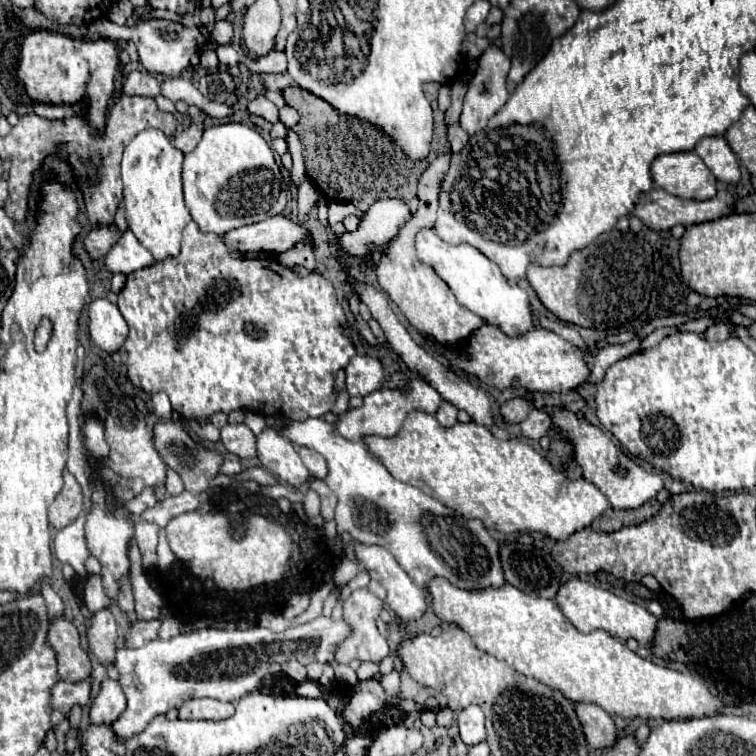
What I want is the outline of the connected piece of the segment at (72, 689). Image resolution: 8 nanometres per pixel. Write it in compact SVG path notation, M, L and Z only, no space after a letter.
M80 680L80 682L58 682L52 688L52 708L64 712L66 716L74 706L86 708L90 704L90 686L92 680Z

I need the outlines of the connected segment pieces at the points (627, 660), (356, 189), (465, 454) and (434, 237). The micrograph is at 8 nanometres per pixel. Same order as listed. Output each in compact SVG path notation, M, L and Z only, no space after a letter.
M434 578L434 580L430 582L430 590L428 590L426 598L428 598L428 604L432 606L434 614L436 614L440 620L458 624L466 634L472 636L472 640L476 642L476 646L478 646L480 650L488 652L490 656L494 656L494 658L498 658L498 660L508 662L516 672L520 672L520 674L524 674L524 676L530 676L530 678L536 678L538 682L546 684L546 686L552 688L552 690L560 690L568 700L572 700L572 702L576 702L576 704L580 704L580 702L596 704L596 706L600 706L602 710L606 710L610 716L616 714L616 716L620 716L620 718L640 718L640 720L662 720L662 718L664 718L664 720L678 720L678 718L680 718L680 720L686 720L686 718L692 720L692 718L712 718L712 716L718 716L718 714L722 712L722 708L726 708L726 706L736 706L736 704L728 704L720 694L712 694L710 688L708 688L702 680L698 680L696 676L692 676L692 674L695 673L677 672L676 670L666 668L666 666L658 666L658 664L654 664L654 662L650 662L650 660L646 660L646 658L640 658L636 652L632 652L630 648L626 648L626 644L624 644L622 640L610 636L610 634L604 632L604 630L594 630L594 632L590 632L590 634L578 632L578 630L570 624L570 620L564 616L564 612L560 610L560 606L558 606L554 600L544 600L544 598L526 596L522 590L516 590L514 586L504 584L500 590L480 590L480 594L472 594L472 592L468 592L468 590L460 590L460 588L452 586L450 582L444 582L444 578Z
M290 86L282 94L286 104L300 114L300 124L292 130L302 142L306 174L318 182L320 192L328 200L352 202L368 210L374 202L384 198L400 198L404 202L416 198L418 178L426 170L428 160L410 160L384 130L356 116L340 114L326 100L298 86Z
M414 410L406 416L400 434L394 438L364 438L366 446L374 456L384 462L390 474L396 480L412 484L444 506L464 514L464 518L478 518L488 530L498 530L504 534L510 532L542 532L552 540L566 540L574 532L588 528L600 514L610 508L608 498L586 478L570 480L562 470L554 468L540 452L536 452L526 442L498 440L490 434L488 428L468 424L454 424L452 428L442 428L438 420L422 410Z
M422 228L416 234L416 256L422 264L434 268L434 272L450 286L450 290L462 306L484 318L488 324L498 326L504 334L516 336L534 328L528 294L516 282L506 280L500 268L494 262L490 262L484 254L480 254L476 248L468 244L446 244L438 238L438 234L432 228Z

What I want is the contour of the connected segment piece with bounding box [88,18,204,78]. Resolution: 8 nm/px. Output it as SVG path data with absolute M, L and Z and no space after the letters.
M96 20L88 26L88 34L90 38L108 38L108 40L130 40L136 44L138 48L138 56L142 66L150 72L150 74L162 74L162 76L178 76L186 66L190 66L190 62L198 56L196 52L202 50L204 44L204 36L202 32L192 26L184 26L178 22L170 22L170 20L146 20L134 26L118 26L112 24L110 20Z

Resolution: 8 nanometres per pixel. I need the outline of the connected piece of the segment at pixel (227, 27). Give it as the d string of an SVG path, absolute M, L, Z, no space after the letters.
M218 20L216 26L214 26L214 30L212 30L212 36L214 36L214 40L216 40L218 44L222 44L222 46L232 44L232 40L234 40L232 22L230 22L230 20Z

